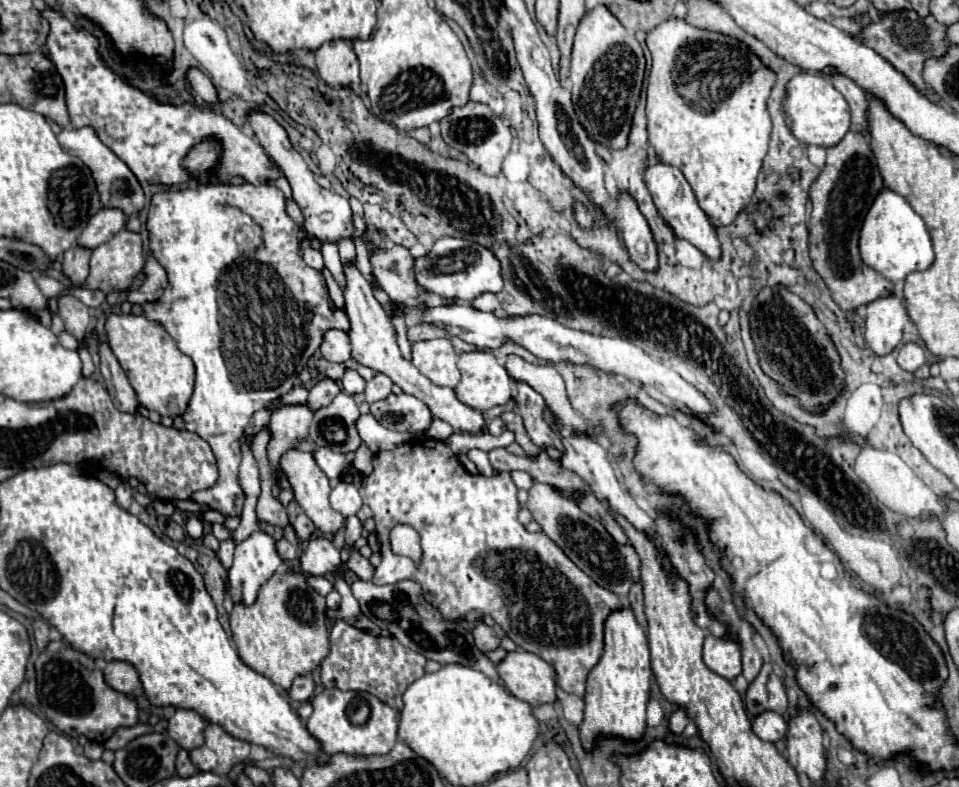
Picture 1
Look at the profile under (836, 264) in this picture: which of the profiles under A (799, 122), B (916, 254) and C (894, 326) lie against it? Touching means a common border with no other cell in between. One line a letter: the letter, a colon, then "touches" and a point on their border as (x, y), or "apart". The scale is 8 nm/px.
A: touches (840, 140)
B: touches (858, 244)
C: touches (880, 298)

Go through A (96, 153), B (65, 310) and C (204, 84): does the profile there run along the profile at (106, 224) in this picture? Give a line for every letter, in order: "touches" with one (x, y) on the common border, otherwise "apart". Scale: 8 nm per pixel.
A: touches (116, 209)
B: apart
C: apart

